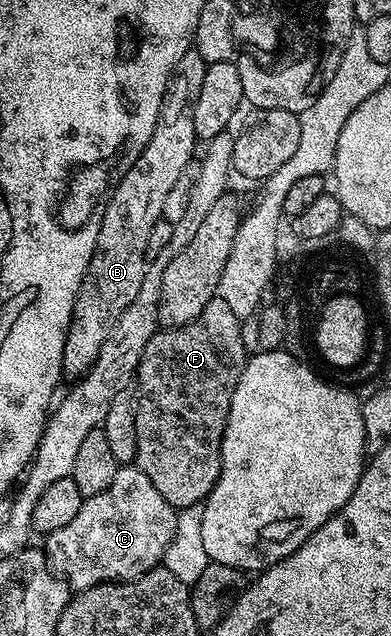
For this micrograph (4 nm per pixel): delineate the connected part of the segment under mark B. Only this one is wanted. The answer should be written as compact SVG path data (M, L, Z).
M189 49L186 53L182 53L182 57L178 57L168 78L158 113L158 121L154 125L154 133L150 133L150 141L146 141L134 165L126 169L126 173L120 176L107 196L100 216L96 248L90 257L90 265L82 277L82 285L78 289L78 297L74 301L74 313L68 326L66 349L64 350L65 376L83 377L87 375L102 349L102 341L110 337L110 329L114 329L118 317L126 313L126 305L134 301L142 285L142 277L146 270L146 241L150 241L150 233L154 225L164 218L164 206L166 197L170 194L170 188L177 183L182 169L186 169L186 165L197 154L198 140L194 133L194 105L198 101L198 93L202 90L202 81L206 78L207 68L208 64L195 49Z

